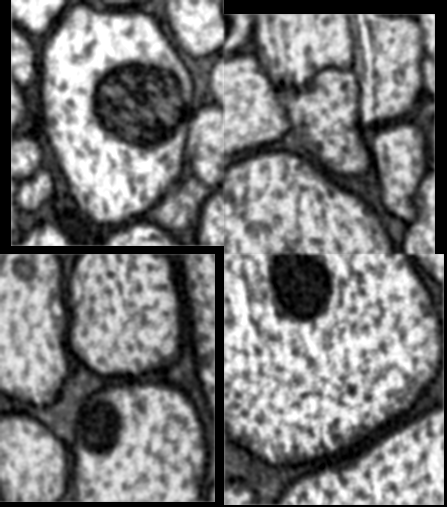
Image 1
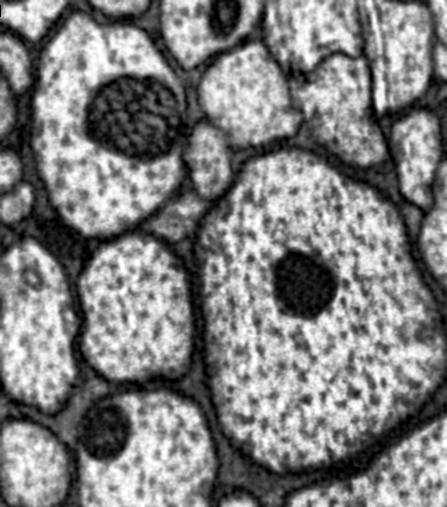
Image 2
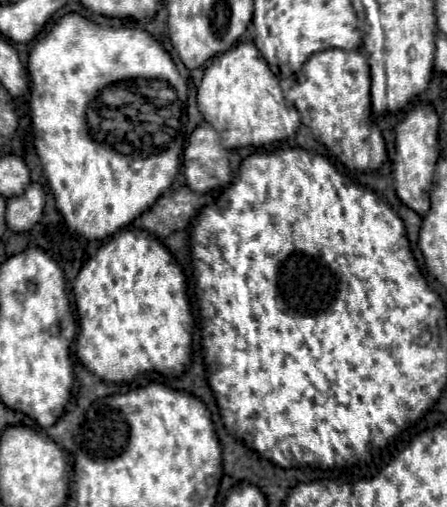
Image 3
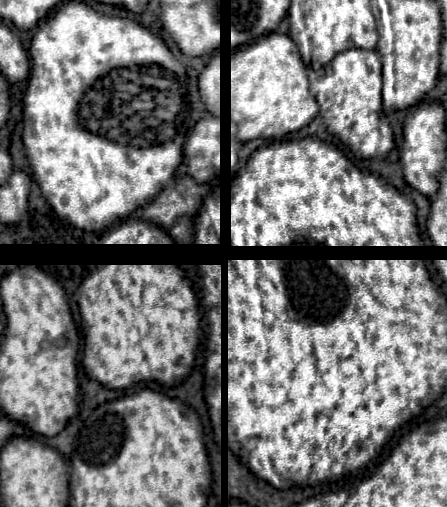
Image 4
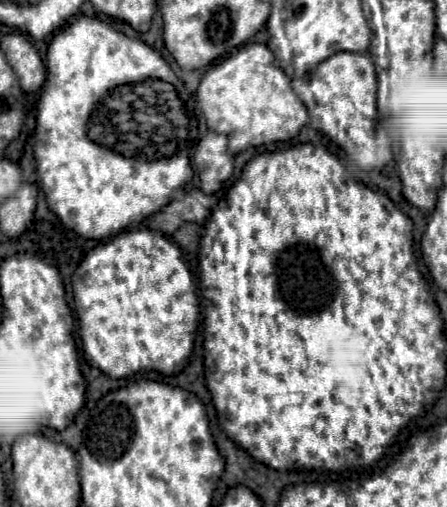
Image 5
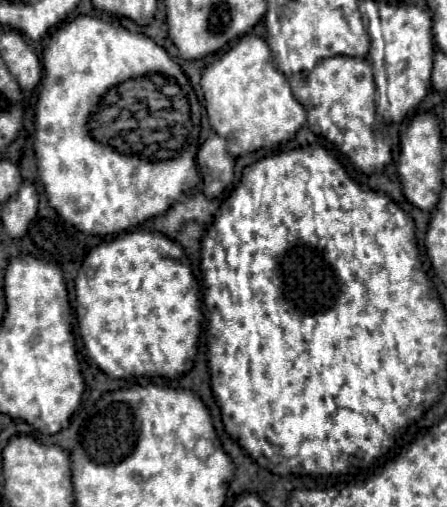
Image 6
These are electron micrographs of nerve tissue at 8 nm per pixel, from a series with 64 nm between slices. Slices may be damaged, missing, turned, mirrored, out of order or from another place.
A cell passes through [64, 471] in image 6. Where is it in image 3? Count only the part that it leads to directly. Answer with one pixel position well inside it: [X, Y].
[32, 470]

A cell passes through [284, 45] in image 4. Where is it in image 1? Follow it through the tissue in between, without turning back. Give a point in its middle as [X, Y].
[231, 100]

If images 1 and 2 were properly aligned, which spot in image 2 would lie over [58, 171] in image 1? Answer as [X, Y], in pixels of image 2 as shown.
[39, 182]

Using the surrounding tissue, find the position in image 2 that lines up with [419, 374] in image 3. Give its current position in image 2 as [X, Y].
[415, 370]

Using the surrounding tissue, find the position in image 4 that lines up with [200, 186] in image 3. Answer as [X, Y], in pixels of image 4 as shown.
[199, 176]

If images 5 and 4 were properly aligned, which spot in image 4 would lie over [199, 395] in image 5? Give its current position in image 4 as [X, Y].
[198, 407]

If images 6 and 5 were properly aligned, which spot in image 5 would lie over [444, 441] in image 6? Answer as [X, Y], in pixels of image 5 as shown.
[446, 443]

